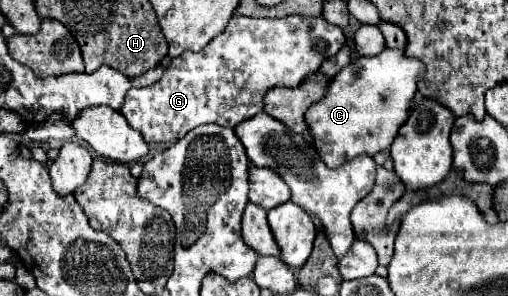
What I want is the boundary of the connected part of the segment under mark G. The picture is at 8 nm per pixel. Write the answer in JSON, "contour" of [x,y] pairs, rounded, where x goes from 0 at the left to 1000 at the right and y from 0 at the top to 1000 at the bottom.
{"contour":[[[459,54],[447,95],[423,122],[400,176],[360,176],[356,189],[341,196],[321,264],[293,297],[262,297],[250,311],[238,385],[250,412],[281,453],[281,466],[297,480],[348,480],[372,439],[396,419],[431,419],[463,432],[470,412],[498,399],[502,385],[518,378],[518,331],[526,304],[541,291],[581,297],[589,277],[620,250],[636,203],[659,189],[679,149],[675,101],[644,68],[628,61],[600,61],[600,54],[565,54],[553,68],[522,68],[522,61],[486,61],[486,54]]]}

